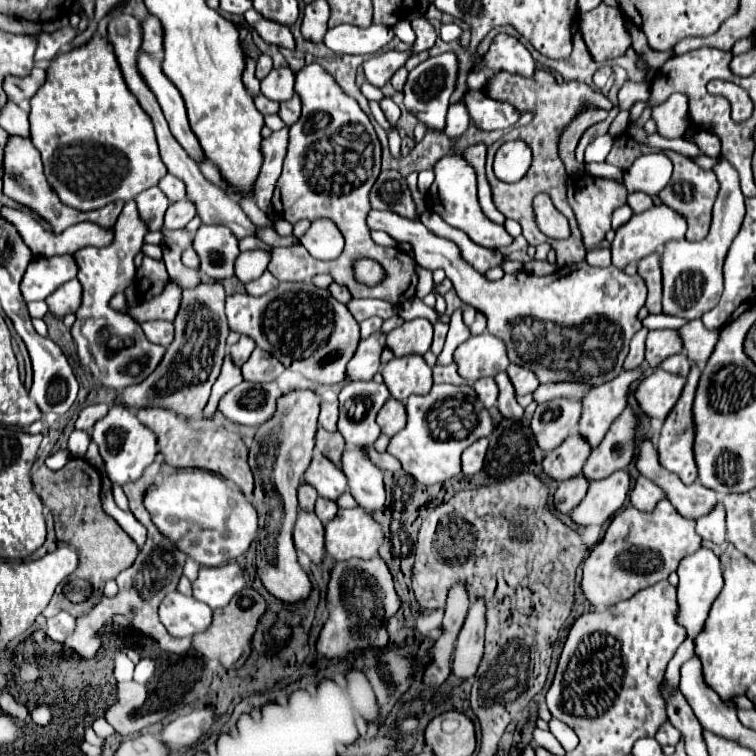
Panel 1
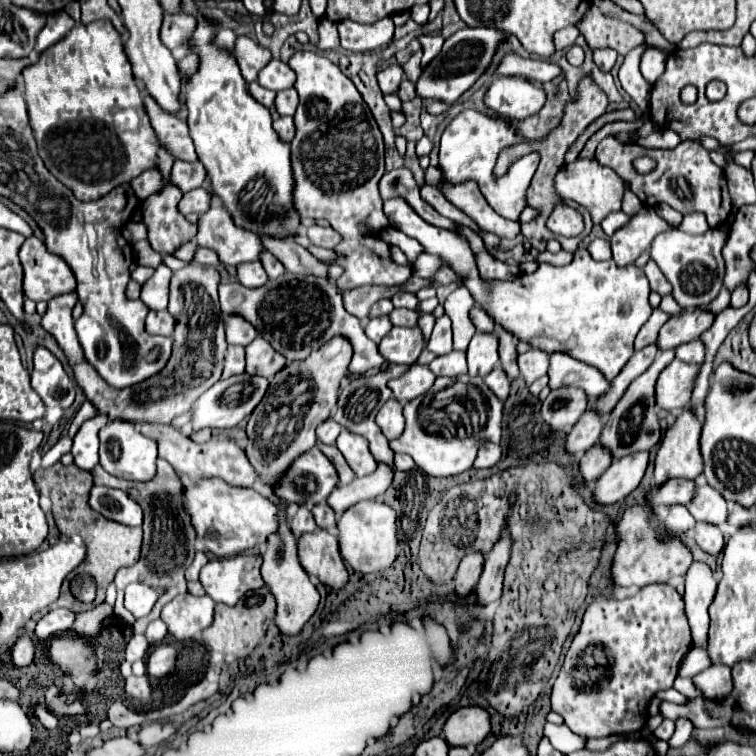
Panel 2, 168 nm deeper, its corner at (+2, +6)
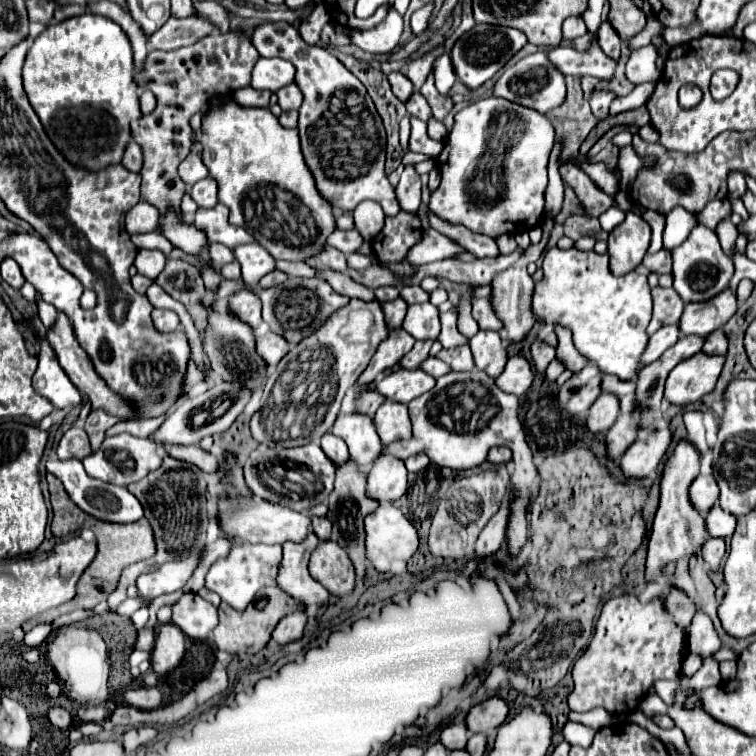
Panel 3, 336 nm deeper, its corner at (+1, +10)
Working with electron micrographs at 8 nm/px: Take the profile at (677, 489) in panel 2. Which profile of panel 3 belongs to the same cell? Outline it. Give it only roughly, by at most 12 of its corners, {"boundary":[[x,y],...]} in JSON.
{"boundary":[[711,450],[701,459],[699,476],[689,486],[689,502],[699,514],[719,496]]}

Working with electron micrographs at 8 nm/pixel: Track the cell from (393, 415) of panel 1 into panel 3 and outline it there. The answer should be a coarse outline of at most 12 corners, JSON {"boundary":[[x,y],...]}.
{"boundary":[[385,400],[373,420],[387,446],[411,438],[407,406]]}

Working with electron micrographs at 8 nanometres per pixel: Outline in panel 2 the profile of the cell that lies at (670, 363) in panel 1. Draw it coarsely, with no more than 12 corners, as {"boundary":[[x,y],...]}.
{"boundary":[[702,340],[676,348],[676,358],[688,364],[702,364],[706,348]]}

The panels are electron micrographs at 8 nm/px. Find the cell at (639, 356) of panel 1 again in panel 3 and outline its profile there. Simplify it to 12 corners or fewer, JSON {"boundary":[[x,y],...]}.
{"boundary":[[657,286],[649,336],[677,324],[685,306],[673,288]]}

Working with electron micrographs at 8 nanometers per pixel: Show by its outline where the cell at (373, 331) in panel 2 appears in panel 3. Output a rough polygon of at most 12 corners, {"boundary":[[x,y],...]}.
{"boundary":[[401,298],[383,304],[387,328],[399,328],[407,304]]}

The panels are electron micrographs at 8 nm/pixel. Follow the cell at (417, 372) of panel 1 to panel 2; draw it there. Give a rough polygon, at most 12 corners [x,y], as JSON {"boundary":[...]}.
{"boundary":[[414,364],[390,380],[388,388],[400,404],[426,394],[436,376]]}

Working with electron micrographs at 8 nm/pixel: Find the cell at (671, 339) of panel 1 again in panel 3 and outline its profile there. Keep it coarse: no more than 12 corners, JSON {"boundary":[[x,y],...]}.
{"boundary":[[731,290],[685,304],[681,334],[707,336],[737,310]]}

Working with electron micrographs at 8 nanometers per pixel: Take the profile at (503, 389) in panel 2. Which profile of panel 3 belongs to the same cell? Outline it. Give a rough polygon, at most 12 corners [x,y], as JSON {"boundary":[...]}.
{"boundary":[[519,354],[511,356],[495,378],[503,392],[525,394],[533,368]]}

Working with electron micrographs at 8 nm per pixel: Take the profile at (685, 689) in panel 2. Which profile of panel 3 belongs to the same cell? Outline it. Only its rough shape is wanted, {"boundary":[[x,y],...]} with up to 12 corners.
{"boundary":[[657,680],[653,686],[668,705],[673,704],[681,680]]}

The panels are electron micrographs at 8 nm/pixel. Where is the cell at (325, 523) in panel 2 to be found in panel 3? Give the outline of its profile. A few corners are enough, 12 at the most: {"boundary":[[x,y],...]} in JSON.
{"boundary":[[313,516],[311,526],[319,540],[331,536],[331,520]]}

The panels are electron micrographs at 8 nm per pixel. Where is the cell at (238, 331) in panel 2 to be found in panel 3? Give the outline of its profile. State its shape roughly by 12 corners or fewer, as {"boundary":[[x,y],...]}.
{"boundary":[[253,292],[229,296],[227,308],[253,330],[261,324],[261,300]]}

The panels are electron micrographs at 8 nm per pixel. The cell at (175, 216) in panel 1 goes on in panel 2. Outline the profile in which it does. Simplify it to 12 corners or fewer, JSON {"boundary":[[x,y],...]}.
{"boundary":[[208,188],[184,194],[178,208],[182,214],[204,214],[210,208]]}

